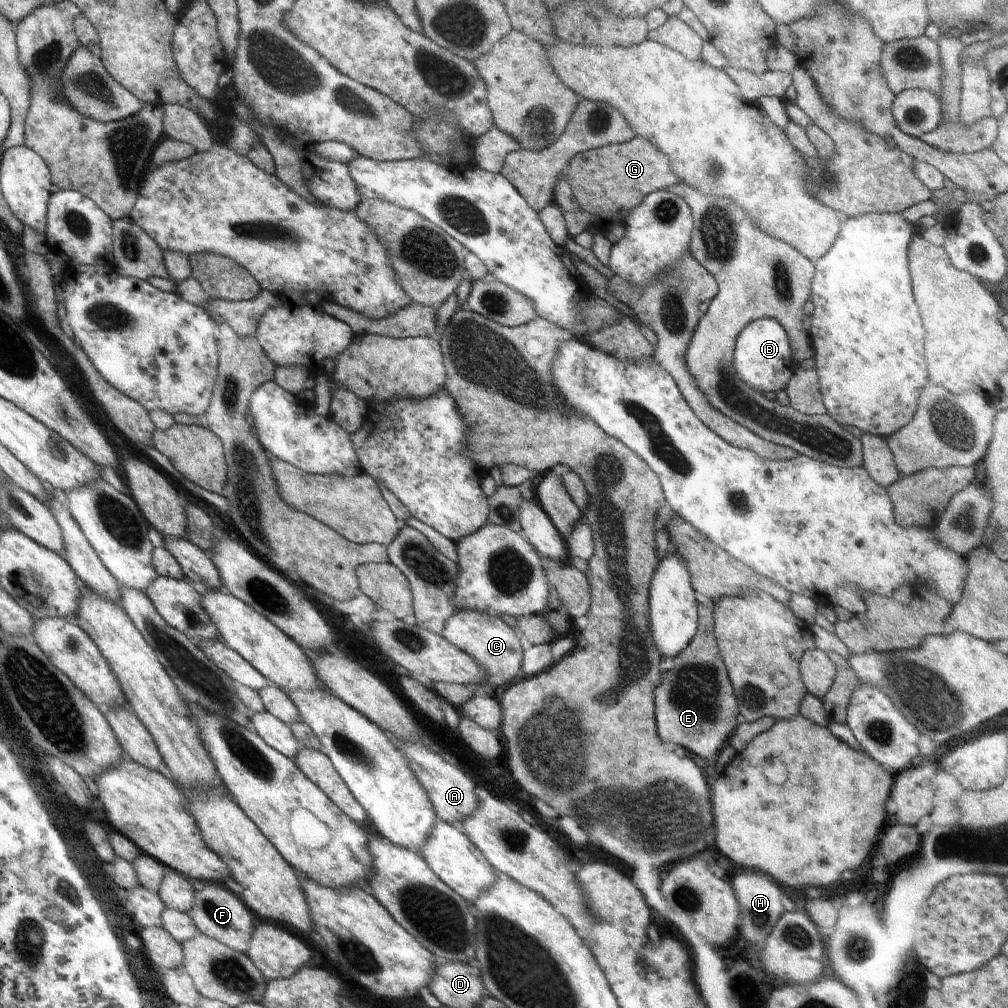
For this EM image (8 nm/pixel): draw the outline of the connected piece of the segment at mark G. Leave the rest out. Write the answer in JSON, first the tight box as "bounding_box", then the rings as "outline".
{"bounding_box":[564,137,681,229],"outline":[[[642,137],[574,155],[564,172],[564,182],[573,190],[581,210],[590,213],[595,218],[594,226],[600,229],[623,224],[631,208],[639,205],[648,193],[681,183],[672,172],[668,156]]]}

